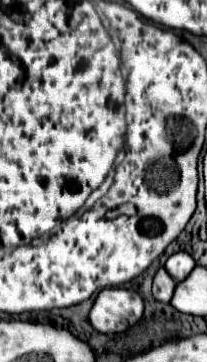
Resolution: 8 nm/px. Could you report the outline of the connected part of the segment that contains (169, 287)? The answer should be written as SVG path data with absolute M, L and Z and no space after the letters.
M159 269L155 279L153 279L153 297L161 303L169 303L175 291L175 281L171 279L171 275L165 269Z

